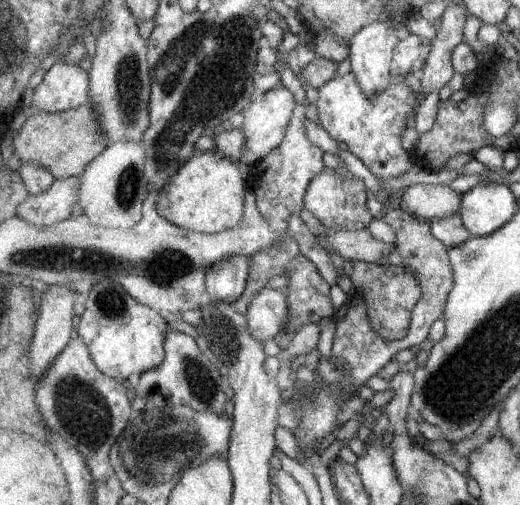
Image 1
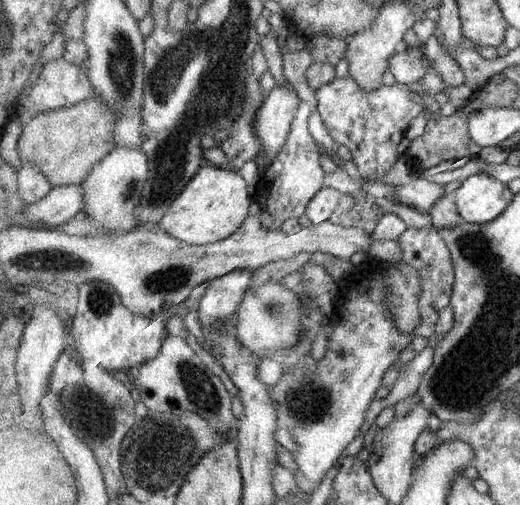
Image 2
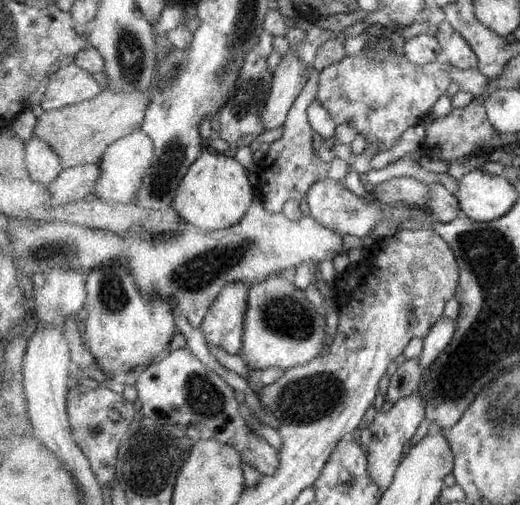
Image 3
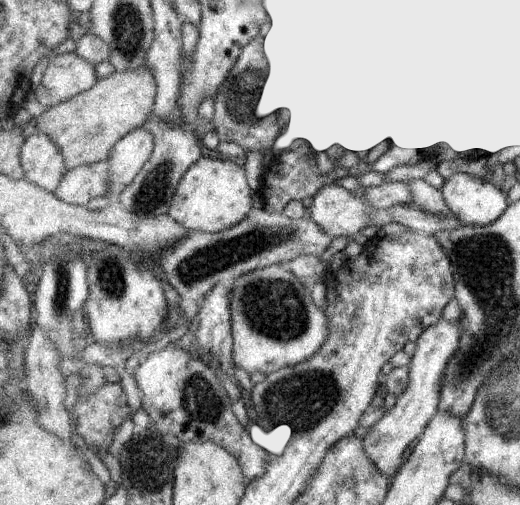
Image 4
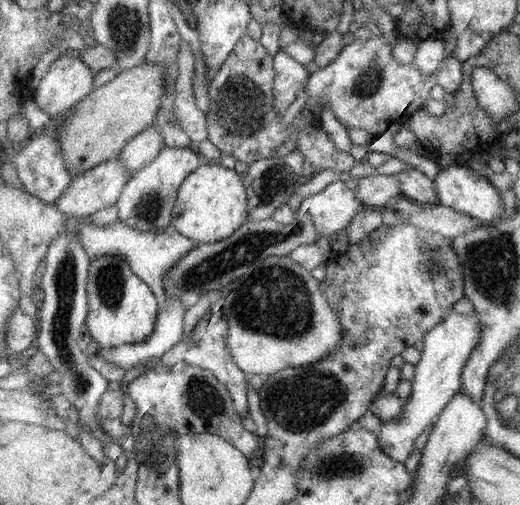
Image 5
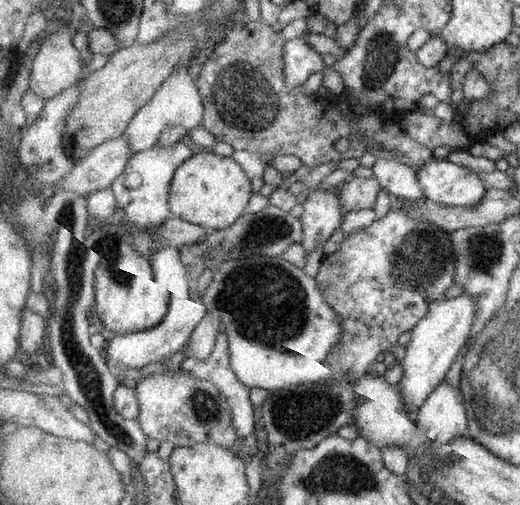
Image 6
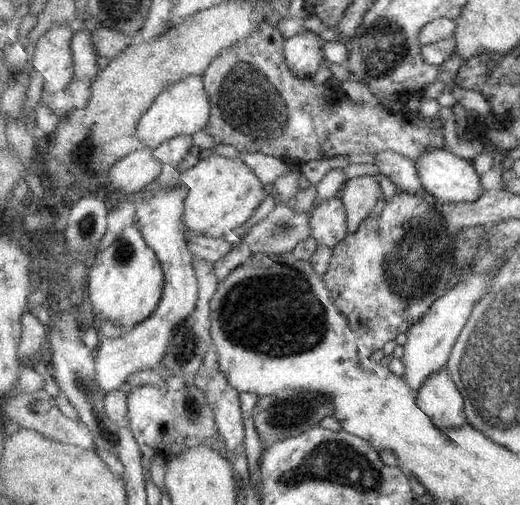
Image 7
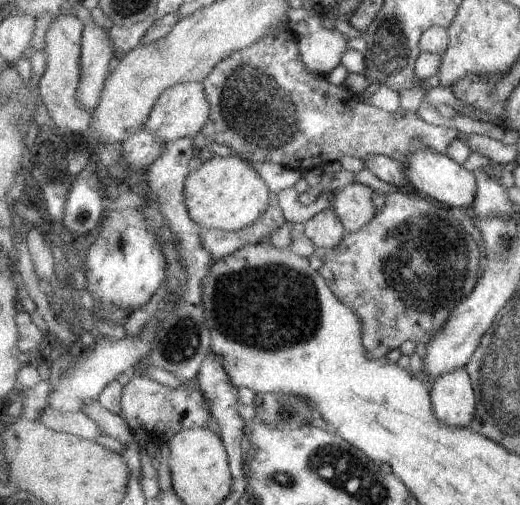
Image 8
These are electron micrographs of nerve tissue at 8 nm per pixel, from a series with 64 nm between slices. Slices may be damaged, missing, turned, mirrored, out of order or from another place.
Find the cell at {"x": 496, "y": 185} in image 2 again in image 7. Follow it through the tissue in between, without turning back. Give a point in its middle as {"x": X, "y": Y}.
{"x": 450, "y": 179}

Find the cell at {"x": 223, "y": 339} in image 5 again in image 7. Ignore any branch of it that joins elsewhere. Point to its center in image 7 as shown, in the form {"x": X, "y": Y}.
{"x": 230, "y": 420}

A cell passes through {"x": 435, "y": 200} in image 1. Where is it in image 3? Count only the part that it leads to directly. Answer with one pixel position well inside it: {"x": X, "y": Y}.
{"x": 407, "y": 191}

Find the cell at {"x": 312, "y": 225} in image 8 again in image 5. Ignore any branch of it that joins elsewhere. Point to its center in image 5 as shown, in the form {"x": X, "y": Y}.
{"x": 331, "y": 206}

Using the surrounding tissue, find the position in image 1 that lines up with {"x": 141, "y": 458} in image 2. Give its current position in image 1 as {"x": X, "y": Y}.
{"x": 136, "y": 459}

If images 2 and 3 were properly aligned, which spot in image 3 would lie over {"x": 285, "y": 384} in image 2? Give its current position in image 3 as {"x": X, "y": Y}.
{"x": 291, "y": 382}

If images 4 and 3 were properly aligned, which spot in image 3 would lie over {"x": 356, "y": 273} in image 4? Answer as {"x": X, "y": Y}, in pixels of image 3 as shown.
{"x": 362, "y": 274}

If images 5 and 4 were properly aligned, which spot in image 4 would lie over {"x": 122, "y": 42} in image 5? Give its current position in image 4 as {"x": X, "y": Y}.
{"x": 123, "y": 33}

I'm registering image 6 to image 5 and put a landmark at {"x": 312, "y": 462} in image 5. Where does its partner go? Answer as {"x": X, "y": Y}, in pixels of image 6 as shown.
{"x": 313, "y": 470}

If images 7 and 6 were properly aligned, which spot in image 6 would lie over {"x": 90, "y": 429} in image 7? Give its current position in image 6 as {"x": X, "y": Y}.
{"x": 96, "y": 424}

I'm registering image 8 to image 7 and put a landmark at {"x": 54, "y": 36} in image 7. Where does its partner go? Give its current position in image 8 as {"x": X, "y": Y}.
{"x": 67, "y": 37}

